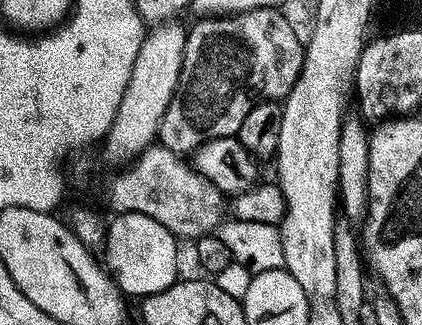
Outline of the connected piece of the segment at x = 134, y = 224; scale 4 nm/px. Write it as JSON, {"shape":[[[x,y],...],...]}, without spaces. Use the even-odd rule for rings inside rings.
{"shape":[[[136,212],[118,213],[105,230],[104,263],[121,292],[128,297],[152,296],[168,289],[177,279],[175,250],[178,239],[161,222]]]}

